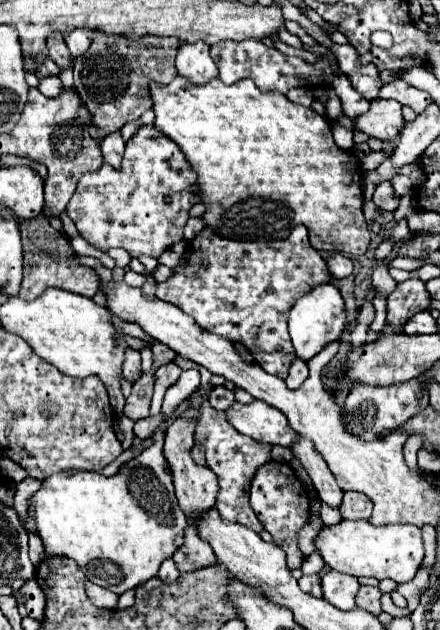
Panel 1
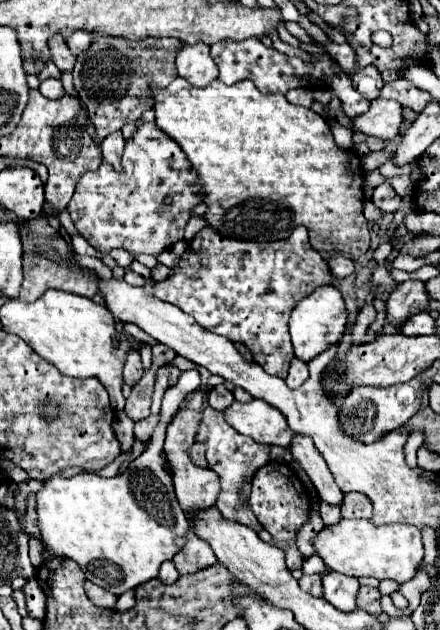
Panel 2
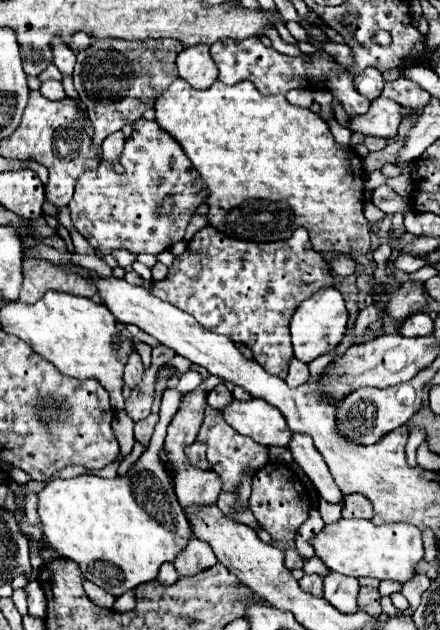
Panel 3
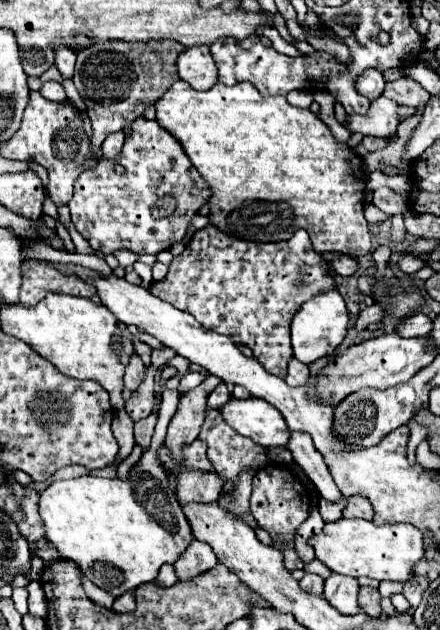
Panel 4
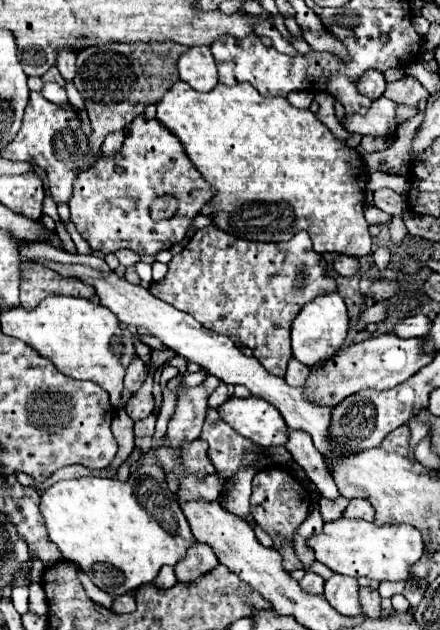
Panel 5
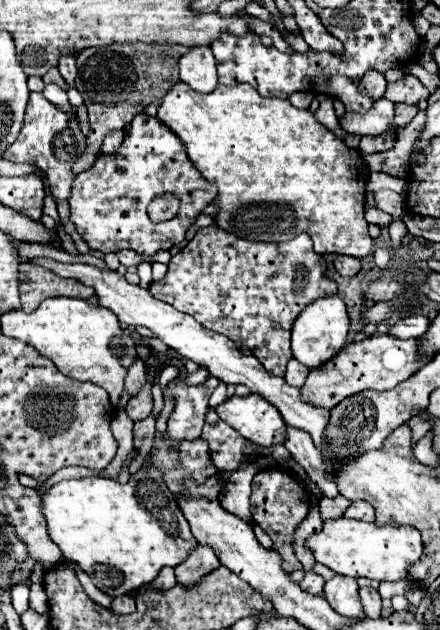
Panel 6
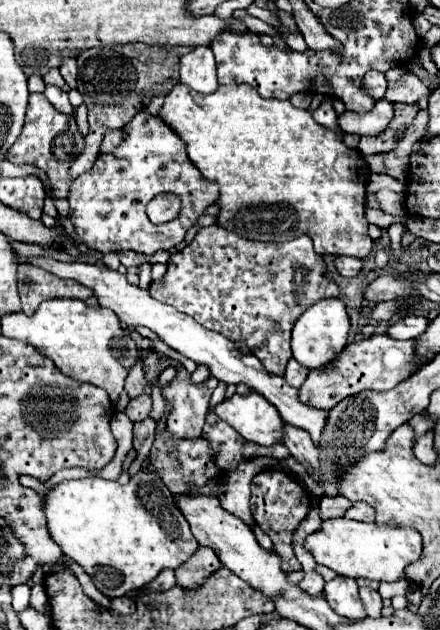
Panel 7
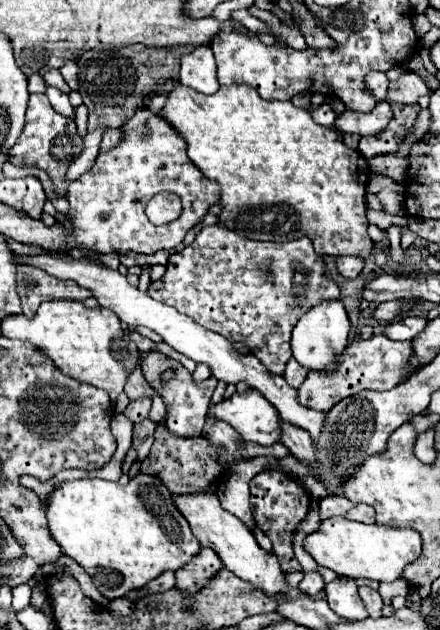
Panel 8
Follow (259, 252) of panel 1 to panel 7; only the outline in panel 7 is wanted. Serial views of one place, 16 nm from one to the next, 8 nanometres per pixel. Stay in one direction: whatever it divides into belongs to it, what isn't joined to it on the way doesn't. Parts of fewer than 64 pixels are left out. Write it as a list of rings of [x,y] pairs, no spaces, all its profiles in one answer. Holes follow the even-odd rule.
[[[218,224],[202,228],[192,240],[192,244],[188,244],[182,252],[172,254],[164,278],[152,282],[148,292],[152,298],[192,316],[204,328],[218,332],[232,342],[244,342],[250,352],[266,366],[266,370],[278,376],[284,374],[286,362],[292,358],[290,332],[296,320],[312,304],[324,298],[336,298],[340,294],[336,282],[328,278],[326,264],[322,256],[314,252],[312,240],[308,236],[300,236],[284,244],[252,242],[234,232],[228,232]]]

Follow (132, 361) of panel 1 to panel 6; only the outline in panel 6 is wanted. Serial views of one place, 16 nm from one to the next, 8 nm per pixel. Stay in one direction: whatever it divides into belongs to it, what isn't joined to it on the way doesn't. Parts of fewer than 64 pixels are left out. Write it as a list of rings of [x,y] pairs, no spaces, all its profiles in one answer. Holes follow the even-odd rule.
[[[138,358],[138,360],[130,366],[130,370],[128,370],[128,376],[126,376],[126,384],[124,384],[124,388],[126,388],[126,392],[128,392],[130,396],[136,396],[136,394],[140,394],[140,390],[144,388],[144,384],[146,384],[144,362]]]

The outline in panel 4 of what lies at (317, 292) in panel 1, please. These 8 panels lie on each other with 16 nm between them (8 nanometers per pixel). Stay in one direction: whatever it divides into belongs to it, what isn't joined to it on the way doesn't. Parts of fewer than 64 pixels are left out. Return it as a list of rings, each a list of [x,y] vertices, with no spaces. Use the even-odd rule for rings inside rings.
[[[330,290],[330,292],[322,292],[318,296],[314,296],[306,304],[302,304],[302,308],[296,312],[296,316],[292,320],[294,358],[298,358],[302,364],[310,366],[318,358],[332,356],[336,352],[336,348],[342,344],[342,340],[346,338],[346,330],[348,330],[348,312],[346,312],[344,300],[338,294],[338,290]]]

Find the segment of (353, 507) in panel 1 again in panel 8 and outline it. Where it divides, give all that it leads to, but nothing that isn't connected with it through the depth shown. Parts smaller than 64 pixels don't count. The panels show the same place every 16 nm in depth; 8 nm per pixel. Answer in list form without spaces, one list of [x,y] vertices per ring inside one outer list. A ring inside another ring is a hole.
[[[356,504],[356,506],[346,514],[346,518],[356,520],[356,522],[362,522],[362,524],[372,524],[372,522],[374,522],[374,510],[372,510],[368,504]]]

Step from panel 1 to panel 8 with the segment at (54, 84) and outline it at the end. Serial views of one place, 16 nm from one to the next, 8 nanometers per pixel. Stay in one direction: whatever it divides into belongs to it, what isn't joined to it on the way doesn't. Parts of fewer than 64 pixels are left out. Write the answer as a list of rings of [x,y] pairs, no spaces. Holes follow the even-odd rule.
[[[48,88],[46,96],[48,96],[48,100],[50,100],[50,104],[56,112],[60,112],[62,116],[68,116],[68,118],[74,120],[74,106],[70,104],[70,100],[64,92],[60,92],[58,88]]]

